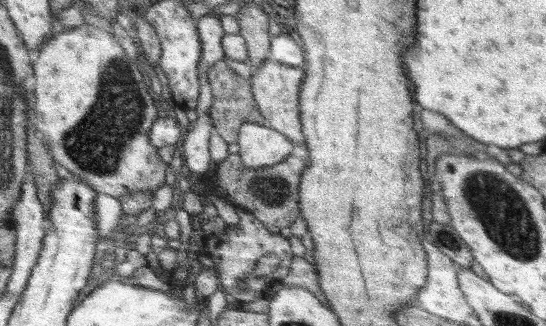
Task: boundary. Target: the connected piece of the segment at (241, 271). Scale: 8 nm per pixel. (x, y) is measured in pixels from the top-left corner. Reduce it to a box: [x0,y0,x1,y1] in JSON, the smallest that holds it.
[203,203,293,303]

